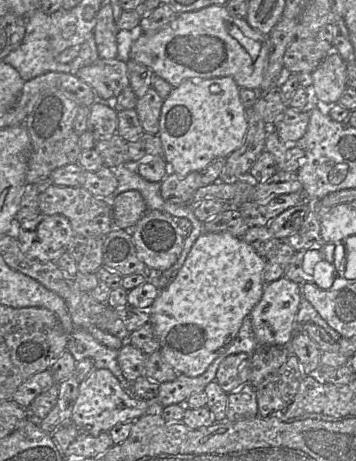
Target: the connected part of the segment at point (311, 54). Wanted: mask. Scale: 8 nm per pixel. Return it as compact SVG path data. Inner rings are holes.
M315 36L304 39L297 38L289 44L284 53L284 68L290 73L306 72L312 74L332 51L334 51L333 43L328 45Z

